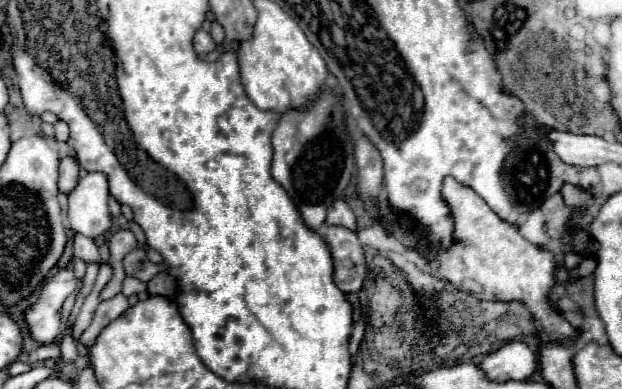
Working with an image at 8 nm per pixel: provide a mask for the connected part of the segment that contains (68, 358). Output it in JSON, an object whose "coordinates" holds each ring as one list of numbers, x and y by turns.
{"coordinates":[[71,334,65,340,61,340,61,358,63,358,63,362,75,364,75,360,79,356,77,348,79,348,79,340,75,340]]}

